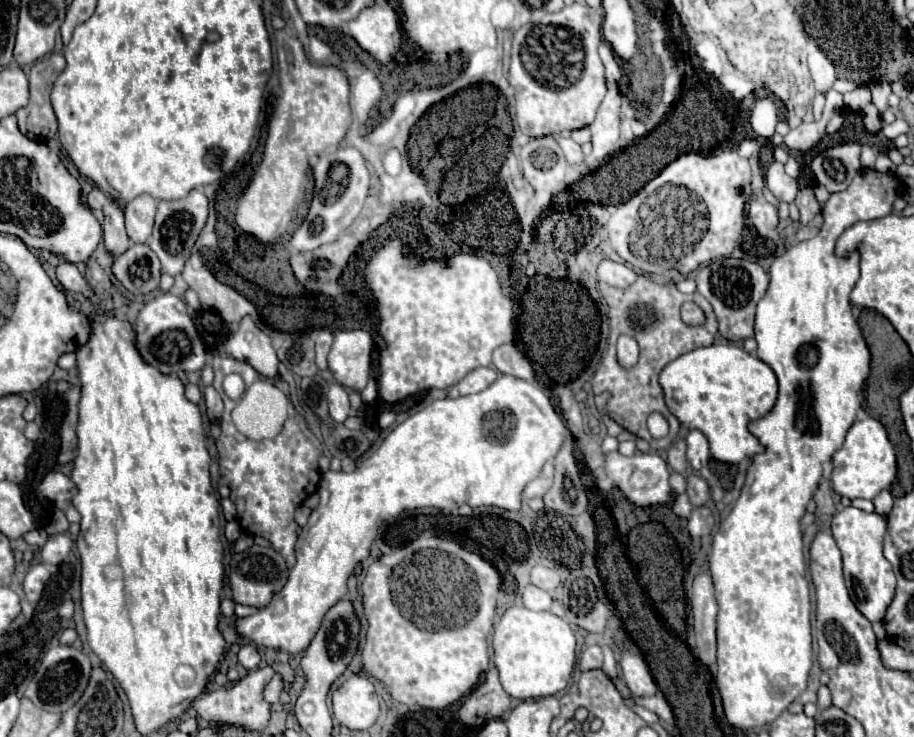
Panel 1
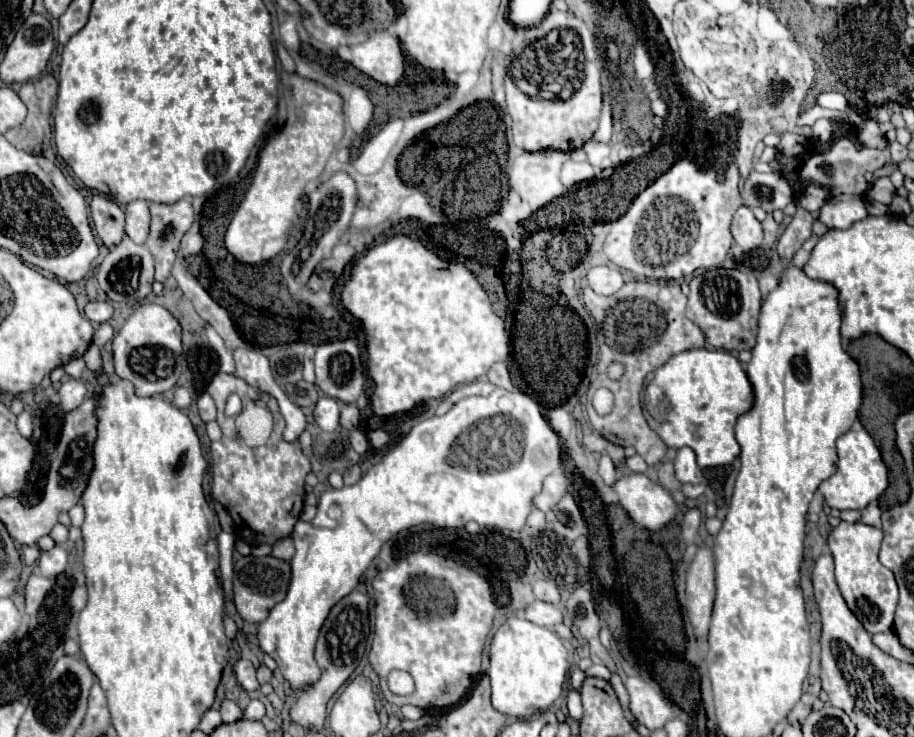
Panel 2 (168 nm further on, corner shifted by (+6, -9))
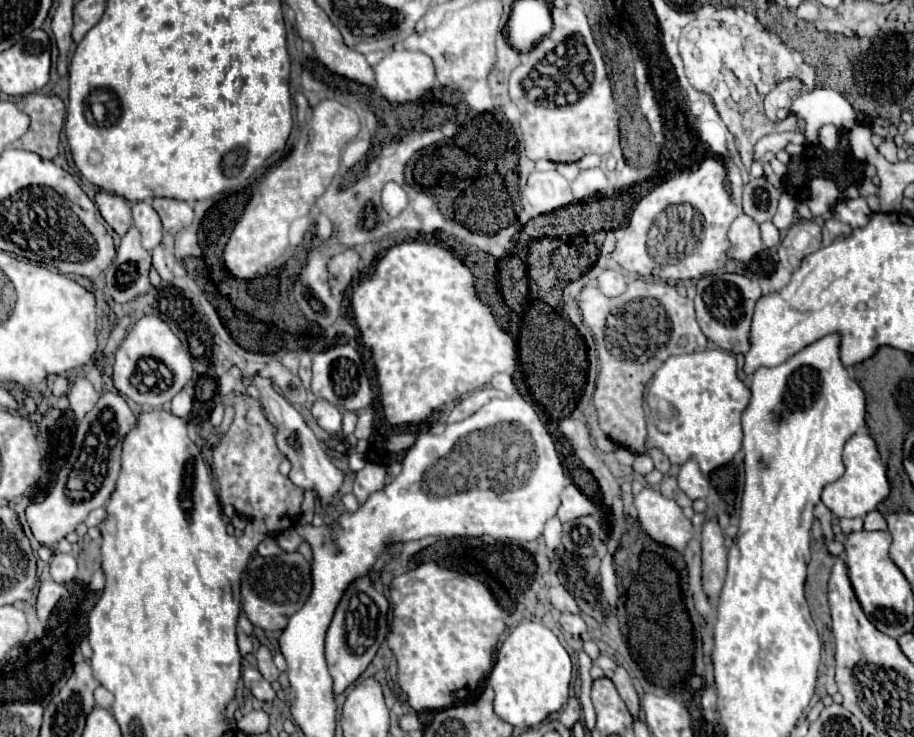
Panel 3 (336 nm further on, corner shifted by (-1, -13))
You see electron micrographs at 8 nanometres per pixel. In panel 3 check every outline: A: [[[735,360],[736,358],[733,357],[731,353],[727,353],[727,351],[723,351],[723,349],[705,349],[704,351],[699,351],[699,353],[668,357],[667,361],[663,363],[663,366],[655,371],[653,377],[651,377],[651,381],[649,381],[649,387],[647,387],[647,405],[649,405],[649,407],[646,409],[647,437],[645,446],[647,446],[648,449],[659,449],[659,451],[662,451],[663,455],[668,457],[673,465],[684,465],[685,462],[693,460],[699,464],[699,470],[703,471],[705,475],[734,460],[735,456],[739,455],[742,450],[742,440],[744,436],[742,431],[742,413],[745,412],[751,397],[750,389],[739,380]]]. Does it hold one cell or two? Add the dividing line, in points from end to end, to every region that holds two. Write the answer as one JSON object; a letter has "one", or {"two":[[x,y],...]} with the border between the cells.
{"A":"one"}

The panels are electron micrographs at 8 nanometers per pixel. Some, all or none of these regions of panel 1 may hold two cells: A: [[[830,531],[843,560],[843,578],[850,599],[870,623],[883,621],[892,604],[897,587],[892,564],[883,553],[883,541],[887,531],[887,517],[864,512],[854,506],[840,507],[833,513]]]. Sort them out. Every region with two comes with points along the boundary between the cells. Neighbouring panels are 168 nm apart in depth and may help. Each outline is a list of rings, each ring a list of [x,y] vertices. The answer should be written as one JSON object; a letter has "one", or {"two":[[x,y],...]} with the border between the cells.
{"A":"one"}

